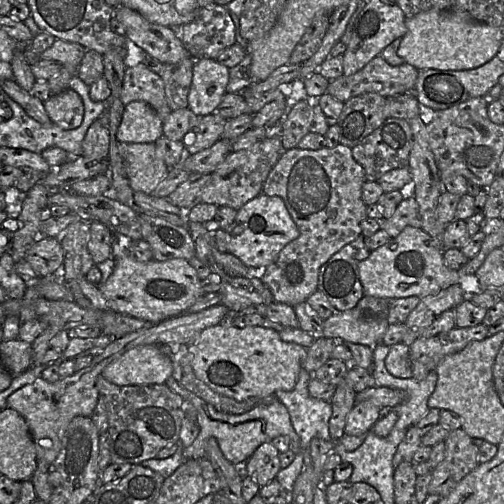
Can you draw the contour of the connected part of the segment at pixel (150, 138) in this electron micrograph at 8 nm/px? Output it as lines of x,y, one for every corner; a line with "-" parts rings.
137,100
125,106
118,141
154,143
162,135
163,121
149,104

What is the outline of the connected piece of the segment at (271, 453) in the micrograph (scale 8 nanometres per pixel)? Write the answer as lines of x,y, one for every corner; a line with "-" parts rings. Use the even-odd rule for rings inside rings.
264,442
245,461
243,476
251,477
259,487
264,487
282,469
280,467
279,451
271,442

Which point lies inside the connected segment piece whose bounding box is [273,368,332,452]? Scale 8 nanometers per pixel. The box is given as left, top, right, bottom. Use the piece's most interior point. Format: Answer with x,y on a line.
309,416

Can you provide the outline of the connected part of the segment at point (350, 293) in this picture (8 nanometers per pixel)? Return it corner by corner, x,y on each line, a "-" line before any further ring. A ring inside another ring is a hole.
360,235
333,254
320,268
318,290
338,311
356,307
364,296
358,264
372,252
364,240
365,237

